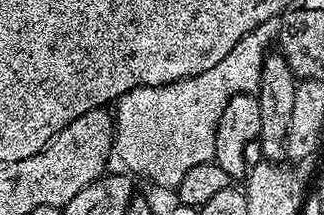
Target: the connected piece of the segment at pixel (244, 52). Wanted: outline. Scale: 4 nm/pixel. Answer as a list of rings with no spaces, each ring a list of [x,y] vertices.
[[[280,18],[268,19],[263,25],[251,29],[251,33],[238,41],[223,61],[207,69],[207,73],[158,87],[132,87],[123,93],[115,103],[113,141],[116,158],[121,158],[126,167],[122,168],[138,180],[150,179],[157,187],[175,189],[189,169],[214,162],[215,133],[219,117],[223,117],[223,109],[227,109],[227,101],[236,95],[256,92],[263,73],[263,61],[280,31]]]

